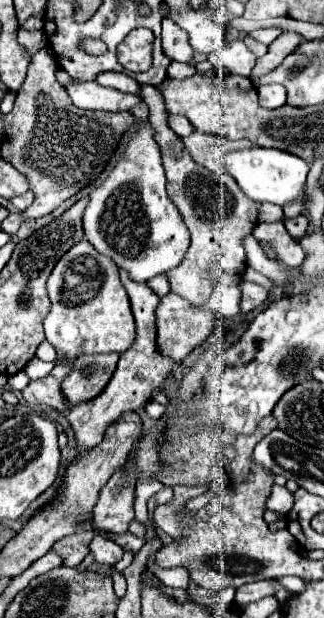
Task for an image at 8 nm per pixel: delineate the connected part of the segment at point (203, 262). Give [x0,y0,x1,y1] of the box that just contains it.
[139,84,259,306]

